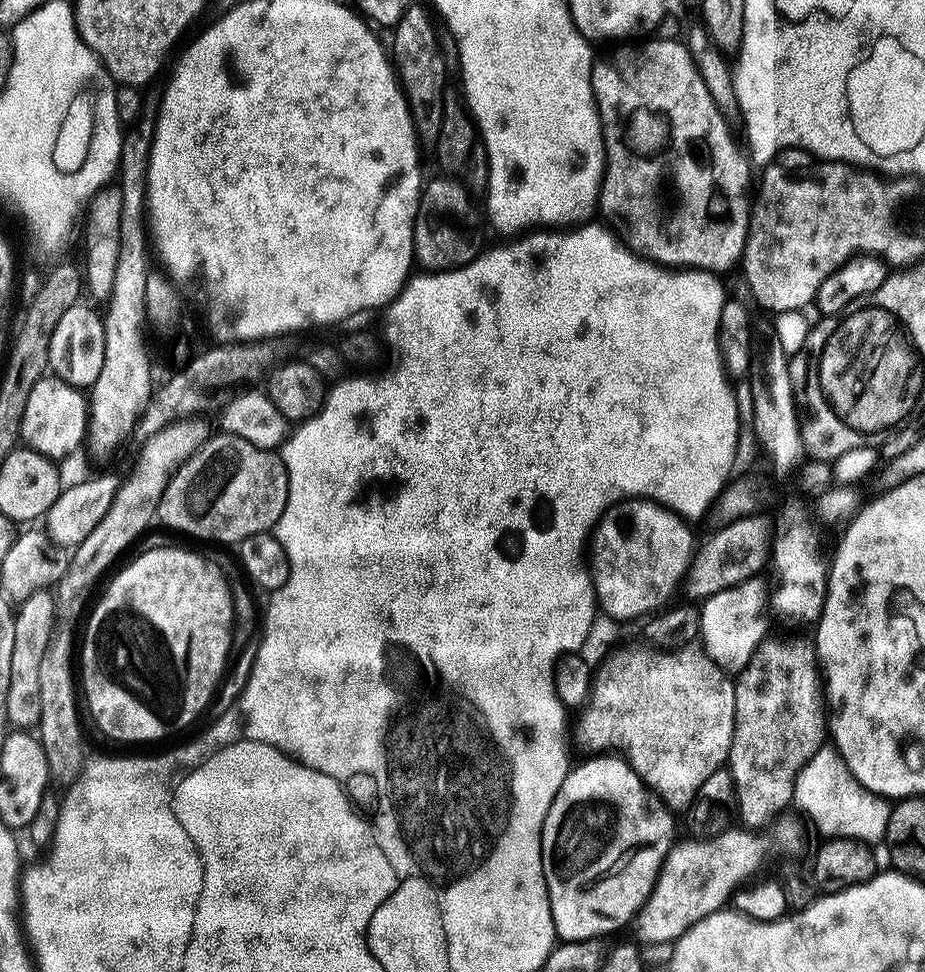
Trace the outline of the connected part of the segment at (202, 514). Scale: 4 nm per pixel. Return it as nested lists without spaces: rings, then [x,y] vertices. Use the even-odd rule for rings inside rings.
[[[209,435],[201,447],[168,479],[160,505],[156,507],[156,515],[159,523],[164,523],[166,527],[173,528],[184,536],[238,546],[243,540],[250,538],[250,534],[262,534],[275,529],[278,518],[282,518],[282,510],[286,510],[288,471],[273,449],[254,446],[246,442],[246,438],[219,435]]]

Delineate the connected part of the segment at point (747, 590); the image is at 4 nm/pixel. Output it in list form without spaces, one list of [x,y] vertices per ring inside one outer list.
[[[753,578],[746,582],[738,582],[738,586],[730,586],[718,594],[709,596],[699,605],[700,635],[699,643],[702,651],[729,674],[738,674],[750,662],[756,653],[756,647],[765,639],[766,620],[766,588],[763,579]]]

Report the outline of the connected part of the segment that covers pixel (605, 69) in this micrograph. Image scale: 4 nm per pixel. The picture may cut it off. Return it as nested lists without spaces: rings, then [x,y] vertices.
[[[648,38],[643,42],[635,43],[630,46],[630,54],[626,54],[624,58],[616,60],[614,64],[608,64],[608,66],[597,66],[595,63],[592,67],[592,89],[594,90],[594,98],[596,99],[596,109],[600,115],[600,125],[602,126],[602,134],[604,135],[604,176],[600,182],[600,193],[598,195],[598,212],[601,212],[604,216],[609,216],[610,219],[616,220],[613,224],[610,224],[611,231],[615,233],[621,244],[632,253],[633,256],[640,257],[641,260],[651,262],[656,266],[663,266],[668,270],[699,270],[702,272],[711,272],[713,274],[725,274],[732,267],[741,263],[744,255],[744,247],[746,246],[746,238],[748,237],[748,218],[750,215],[750,189],[754,184],[754,176],[752,180],[752,171],[754,171],[754,165],[745,149],[735,140],[734,137],[728,133],[728,124],[726,121],[725,113],[721,112],[720,107],[714,102],[714,98],[710,96],[710,90],[706,88],[706,82],[702,82],[702,74],[698,74],[698,66],[694,62],[694,58],[690,54],[687,43],[681,42],[680,44],[676,40],[652,40],[656,38]]]

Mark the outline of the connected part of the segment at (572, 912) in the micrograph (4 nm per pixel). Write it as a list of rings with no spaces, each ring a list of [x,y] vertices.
[[[596,754],[585,764],[569,767],[566,778],[562,782],[562,786],[558,786],[558,794],[554,794],[554,802],[550,802],[550,810],[546,814],[546,822],[542,826],[543,838],[542,846],[542,870],[544,877],[548,881],[548,897],[550,898],[550,910],[554,918],[554,926],[556,927],[556,935],[561,941],[569,940],[595,940],[597,938],[605,938],[611,932],[616,932],[619,928],[624,928],[628,923],[635,921],[640,915],[640,908],[650,898],[650,894],[656,885],[656,879],[660,876],[664,863],[672,850],[673,844],[677,843],[676,836],[676,820],[673,809],[664,803],[663,797],[657,795],[651,788],[645,784],[644,780],[637,774],[628,763],[627,759],[620,754]]]

